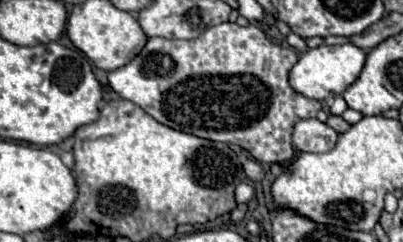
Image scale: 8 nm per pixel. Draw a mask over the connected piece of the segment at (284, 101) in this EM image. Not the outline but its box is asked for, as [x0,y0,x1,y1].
[108,22,322,164]

